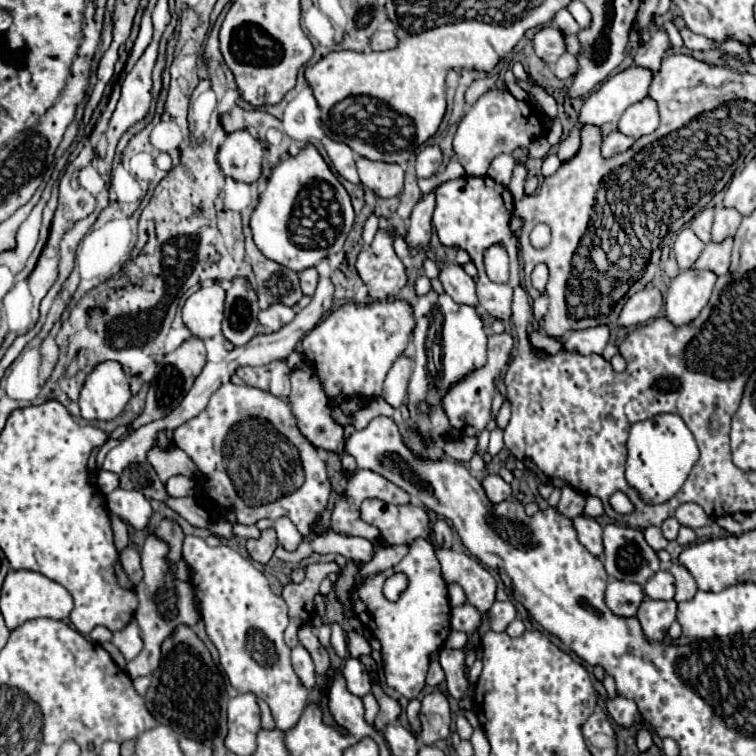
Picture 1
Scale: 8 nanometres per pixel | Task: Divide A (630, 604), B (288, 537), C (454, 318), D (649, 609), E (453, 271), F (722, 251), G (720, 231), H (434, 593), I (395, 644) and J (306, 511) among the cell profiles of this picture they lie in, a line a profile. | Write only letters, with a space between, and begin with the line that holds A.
A
B
C
D
E
F
G
H I
J

